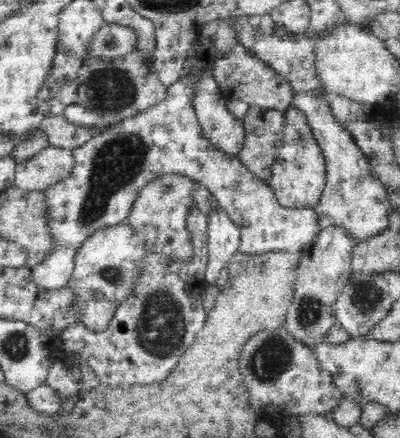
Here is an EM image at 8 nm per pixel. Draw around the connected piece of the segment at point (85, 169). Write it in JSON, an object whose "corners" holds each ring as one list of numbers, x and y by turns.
{"corners":[[237,17,206,24,197,41,188,74,168,87,162,102,108,126,100,137,74,149,72,174,46,188,46,217,56,239,56,248,52,248,54,252,40,266,31,269,38,286,48,290,66,287,75,267,76,249,82,241,98,229,124,222,139,192,149,182,166,174,187,176,208,187,240,229,240,253,301,252,320,234,320,217,314,207,282,206,267,180,248,170,238,156,210,149,206,143,194,107,194,88,205,75,213,75,215,65,224,54,241,44,237,36]]}

